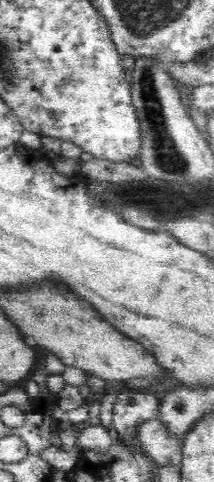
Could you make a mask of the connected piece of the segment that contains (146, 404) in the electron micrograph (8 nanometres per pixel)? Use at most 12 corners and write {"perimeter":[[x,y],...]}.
{"perimeter":[[144,389],[120,390],[113,427],[133,442],[134,426],[155,419],[159,400]]}

